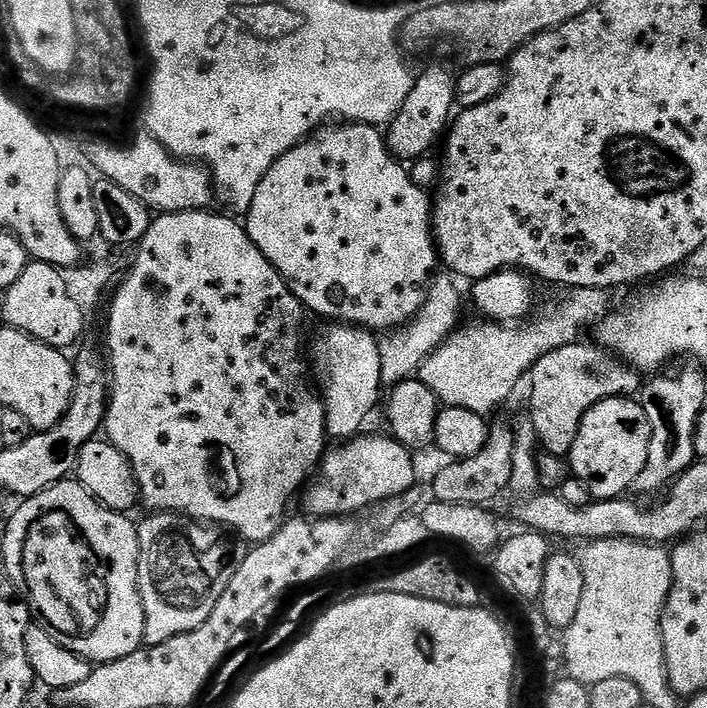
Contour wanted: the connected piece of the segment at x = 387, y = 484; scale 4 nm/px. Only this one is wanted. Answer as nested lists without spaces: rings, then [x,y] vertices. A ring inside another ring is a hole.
[[[361,434],[347,442],[337,443],[336,448],[325,451],[314,475],[302,492],[304,508],[309,517],[351,517],[351,512],[360,512],[367,504],[379,505],[386,500],[412,491],[416,480],[416,464],[413,453],[395,438]]]

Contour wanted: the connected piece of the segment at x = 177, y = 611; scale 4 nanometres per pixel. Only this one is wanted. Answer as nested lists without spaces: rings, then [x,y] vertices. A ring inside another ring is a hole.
[[[178,512],[148,514],[144,521],[139,521],[138,527],[138,582],[144,607],[144,644],[151,646],[166,642],[178,634],[186,634],[210,618],[214,606],[218,606],[218,598],[222,598],[226,586],[230,586],[234,570],[242,566],[246,548],[235,535]]]

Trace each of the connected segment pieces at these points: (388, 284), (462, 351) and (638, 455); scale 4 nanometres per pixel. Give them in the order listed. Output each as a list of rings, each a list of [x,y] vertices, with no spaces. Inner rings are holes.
[[[336,122],[331,126],[317,128],[307,140],[294,146],[286,154],[282,154],[282,158],[278,158],[278,162],[274,162],[274,166],[266,170],[266,178],[258,182],[258,190],[254,190],[254,202],[250,202],[248,207],[246,227],[254,246],[262,250],[262,254],[272,263],[274,270],[278,270],[280,277],[288,281],[288,288],[300,299],[300,303],[309,313],[317,312],[318,315],[325,316],[328,322],[351,324],[369,330],[377,330],[376,328],[391,330],[407,324],[409,320],[415,318],[418,310],[422,310],[424,299],[428,297],[428,285],[437,271],[435,268],[436,264],[438,268],[438,253],[432,234],[433,207],[429,193],[412,181],[411,171],[392,155],[392,151],[388,149],[385,133],[379,127]]]
[[[574,288],[563,295],[561,300],[546,305],[541,316],[533,315],[527,322],[515,326],[508,322],[489,322],[484,318],[477,319],[477,324],[461,323],[444,345],[426,358],[418,378],[443,407],[489,414],[511,398],[520,379],[531,373],[533,364],[543,353],[581,343],[583,336],[580,335],[587,328],[588,331],[595,329],[610,311],[609,293],[603,288]]]
[[[626,396],[606,398],[590,410],[586,410],[582,426],[578,426],[578,438],[574,438],[574,446],[566,457],[571,475],[583,482],[589,497],[596,500],[614,500],[623,497],[627,493],[624,491],[635,485],[638,474],[642,474],[642,466],[646,466],[646,454],[650,454],[651,437],[650,422],[639,399]]]

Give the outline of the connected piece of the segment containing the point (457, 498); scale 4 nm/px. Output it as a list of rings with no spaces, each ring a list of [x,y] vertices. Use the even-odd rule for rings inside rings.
[[[493,423],[488,429],[488,441],[474,458],[466,458],[448,465],[433,478],[430,492],[441,504],[474,504],[477,506],[491,505],[491,500],[503,488],[512,483],[512,463],[514,462],[514,431],[504,424]]]

